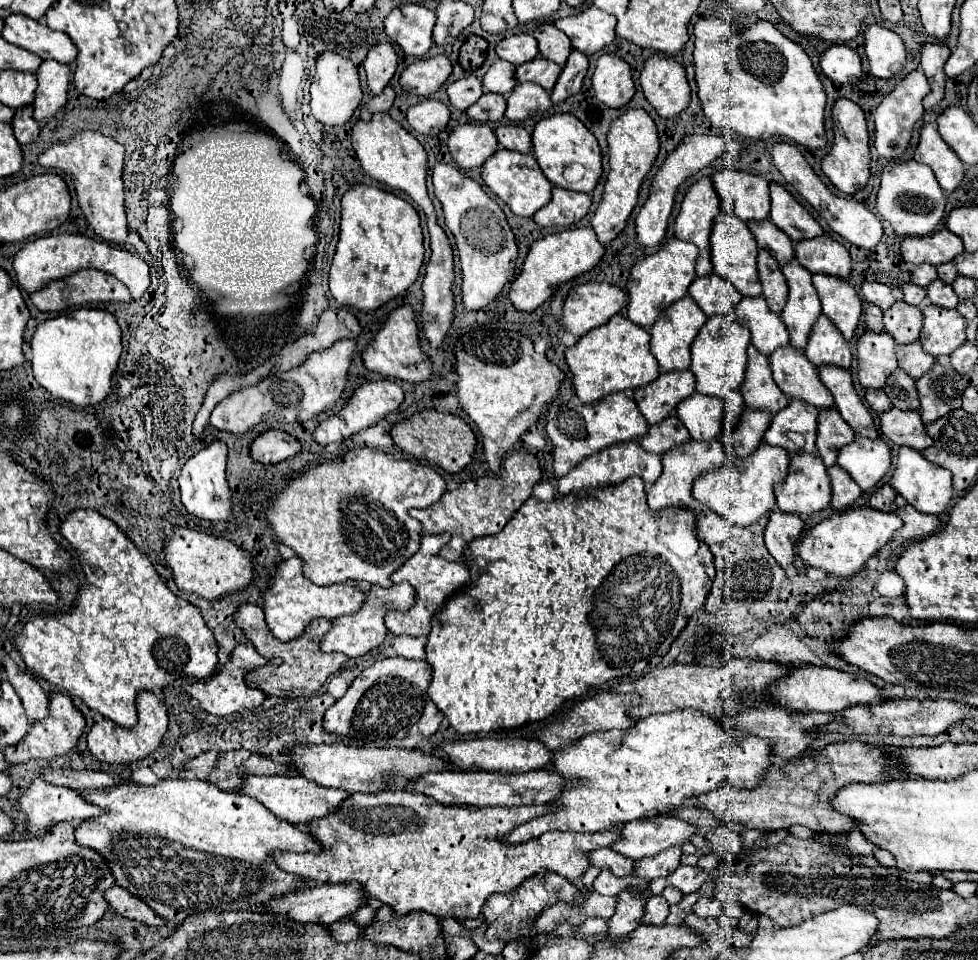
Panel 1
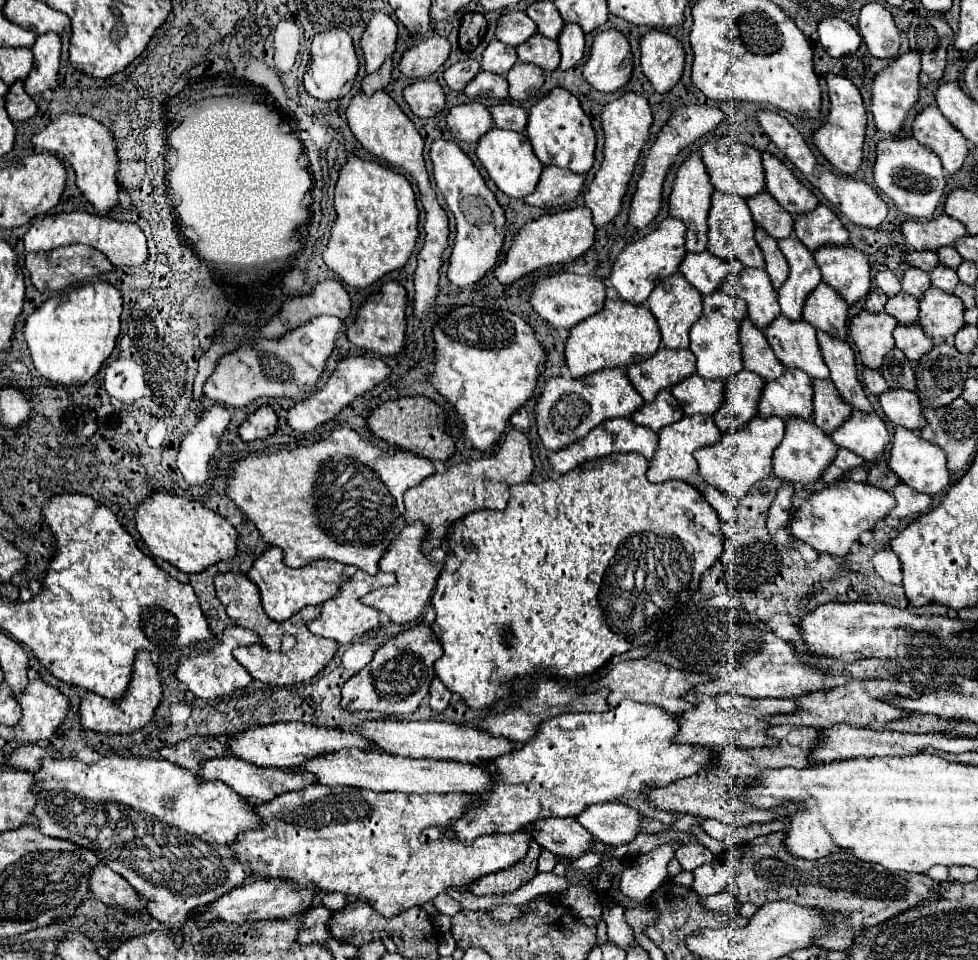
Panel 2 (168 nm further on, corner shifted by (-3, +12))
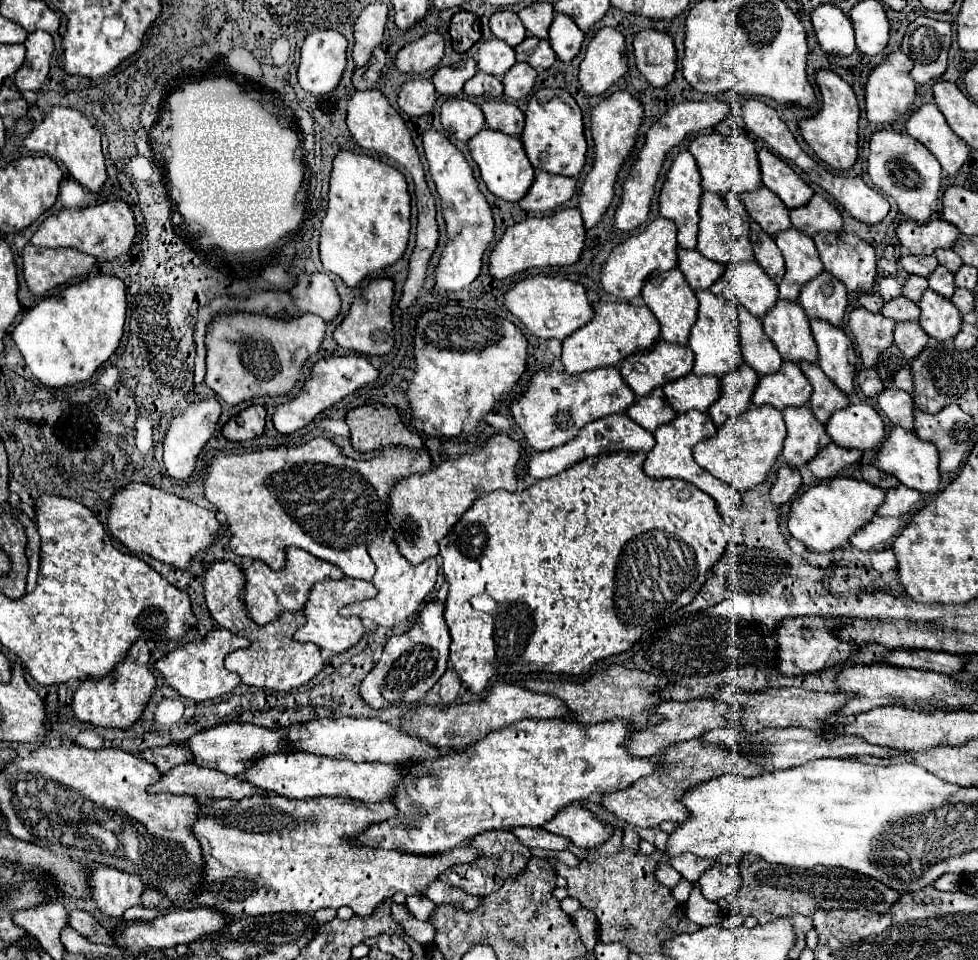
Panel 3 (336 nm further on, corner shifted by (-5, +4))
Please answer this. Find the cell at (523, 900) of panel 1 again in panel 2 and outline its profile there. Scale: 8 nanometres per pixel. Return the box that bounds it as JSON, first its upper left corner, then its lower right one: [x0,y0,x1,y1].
[471,840,543,896]

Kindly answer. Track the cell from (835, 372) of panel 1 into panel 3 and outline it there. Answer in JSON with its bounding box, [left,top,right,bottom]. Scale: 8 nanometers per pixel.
[811,322,855,394]

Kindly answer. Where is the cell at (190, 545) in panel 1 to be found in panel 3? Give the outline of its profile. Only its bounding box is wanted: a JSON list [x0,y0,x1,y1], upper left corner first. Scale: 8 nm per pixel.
[107,482,219,568]

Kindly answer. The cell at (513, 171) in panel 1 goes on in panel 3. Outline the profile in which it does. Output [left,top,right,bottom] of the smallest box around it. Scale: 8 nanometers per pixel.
[467,128,535,202]

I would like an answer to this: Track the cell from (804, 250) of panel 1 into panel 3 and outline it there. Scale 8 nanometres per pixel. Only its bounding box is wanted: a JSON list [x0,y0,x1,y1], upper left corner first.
[791,194,843,236]

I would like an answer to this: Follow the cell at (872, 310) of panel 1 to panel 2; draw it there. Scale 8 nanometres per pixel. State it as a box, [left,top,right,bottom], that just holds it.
[865,288,887,312]

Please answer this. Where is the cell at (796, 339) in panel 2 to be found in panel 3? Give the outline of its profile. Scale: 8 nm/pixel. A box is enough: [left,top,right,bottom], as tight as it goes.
[763,298,817,362]

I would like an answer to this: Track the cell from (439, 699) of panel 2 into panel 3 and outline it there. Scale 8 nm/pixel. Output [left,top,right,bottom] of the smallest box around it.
[439,668,461,704]

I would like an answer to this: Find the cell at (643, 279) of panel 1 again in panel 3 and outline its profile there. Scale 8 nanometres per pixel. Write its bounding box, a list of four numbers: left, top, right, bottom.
[601,218,677,300]

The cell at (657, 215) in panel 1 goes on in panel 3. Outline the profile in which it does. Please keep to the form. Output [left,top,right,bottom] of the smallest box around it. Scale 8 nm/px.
[615,100,729,230]

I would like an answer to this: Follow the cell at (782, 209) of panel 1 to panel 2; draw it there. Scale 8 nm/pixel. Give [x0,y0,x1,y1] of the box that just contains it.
[763,154,819,216]

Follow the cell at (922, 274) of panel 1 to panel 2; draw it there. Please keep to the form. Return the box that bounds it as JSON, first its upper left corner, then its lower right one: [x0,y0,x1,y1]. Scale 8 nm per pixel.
[907,250,939,272]

